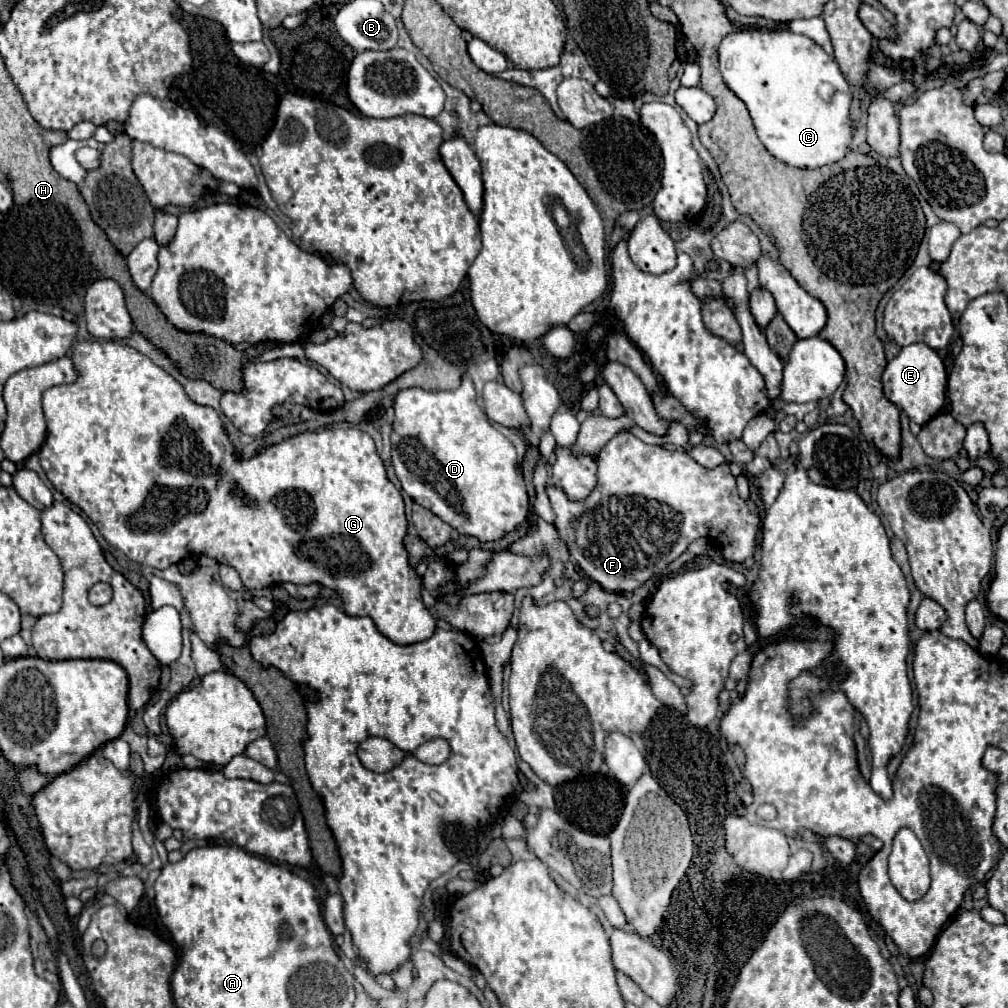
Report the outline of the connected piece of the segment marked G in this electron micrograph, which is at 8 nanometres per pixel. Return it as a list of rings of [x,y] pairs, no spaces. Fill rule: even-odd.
[[[79,340],[73,348],[71,356],[77,380],[73,384],[55,386],[45,390],[43,394],[43,412],[47,420],[47,440],[39,450],[41,468],[45,470],[47,480],[73,504],[77,504],[99,528],[103,538],[119,552],[123,552],[129,560],[135,560],[139,564],[147,564],[159,570],[165,570],[173,564],[177,564],[183,558],[189,558],[191,554],[205,554],[215,558],[219,564],[233,566],[247,590],[261,590],[279,582],[293,582],[293,584],[323,584],[327,588],[333,588],[339,592],[345,612],[351,616],[369,616],[377,630],[389,638],[395,644],[415,644],[423,642],[433,636],[435,632],[435,618],[431,612],[423,606],[419,598],[421,590],[421,578],[415,574],[415,570],[407,562],[407,550],[403,546],[403,538],[407,534],[407,518],[405,518],[405,506],[401,492],[387,480],[385,466],[375,450],[375,444],[369,434],[357,430],[357,428],[323,428],[317,432],[301,432],[293,438],[287,438],[261,454],[249,458],[249,460],[237,460],[233,444],[229,442],[221,418],[217,412],[209,406],[199,406],[191,402],[181,388],[181,384],[169,376],[165,370],[155,366],[145,354],[139,354],[129,344],[113,342],[113,340]]]

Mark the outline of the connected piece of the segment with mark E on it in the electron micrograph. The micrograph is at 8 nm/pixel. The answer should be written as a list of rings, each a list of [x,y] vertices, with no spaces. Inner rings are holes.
[[[917,342],[911,346],[901,348],[901,352],[887,362],[883,372],[883,394],[889,402],[893,402],[899,410],[903,410],[909,420],[917,422],[919,426],[927,424],[945,404],[945,388],[947,388],[947,372],[937,356],[927,344]]]

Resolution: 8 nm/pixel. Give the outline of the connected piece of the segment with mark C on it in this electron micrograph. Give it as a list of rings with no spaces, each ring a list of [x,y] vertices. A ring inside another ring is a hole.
[[[781,28],[737,30],[727,34],[719,44],[719,70],[727,88],[745,102],[759,140],[779,162],[785,162],[793,168],[821,168],[843,160],[855,132],[849,116],[853,94],[843,72],[835,64],[835,58],[817,42],[803,34]]]

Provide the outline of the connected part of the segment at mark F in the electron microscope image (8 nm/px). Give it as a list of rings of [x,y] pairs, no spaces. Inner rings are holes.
[[[619,432],[615,438],[611,438],[607,442],[607,446],[599,452],[597,456],[597,468],[599,468],[599,480],[597,480],[597,486],[595,490],[591,492],[591,496],[583,502],[571,502],[563,490],[555,488],[555,486],[547,486],[547,496],[551,500],[551,506],[553,506],[553,512],[555,512],[555,528],[557,532],[561,534],[561,538],[565,540],[567,548],[569,548],[569,554],[575,558],[575,562],[581,566],[581,570],[595,582],[599,582],[605,590],[611,590],[611,592],[633,592],[637,590],[643,582],[647,582],[653,574],[665,570],[675,558],[679,558],[687,546],[699,538],[699,536],[709,536],[709,538],[715,538],[715,542],[723,542],[723,556],[725,560],[731,560],[731,562],[745,562],[747,558],[751,558],[757,550],[757,530],[759,530],[759,516],[757,516],[757,508],[753,504],[753,500],[745,502],[739,498],[739,492],[737,492],[737,486],[735,486],[735,478],[731,476],[729,472],[729,466],[723,462],[719,464],[717,468],[713,470],[707,470],[703,466],[699,466],[685,450],[667,450],[663,446],[649,446],[645,442],[641,442],[639,438],[635,438],[633,434],[629,432]]]

